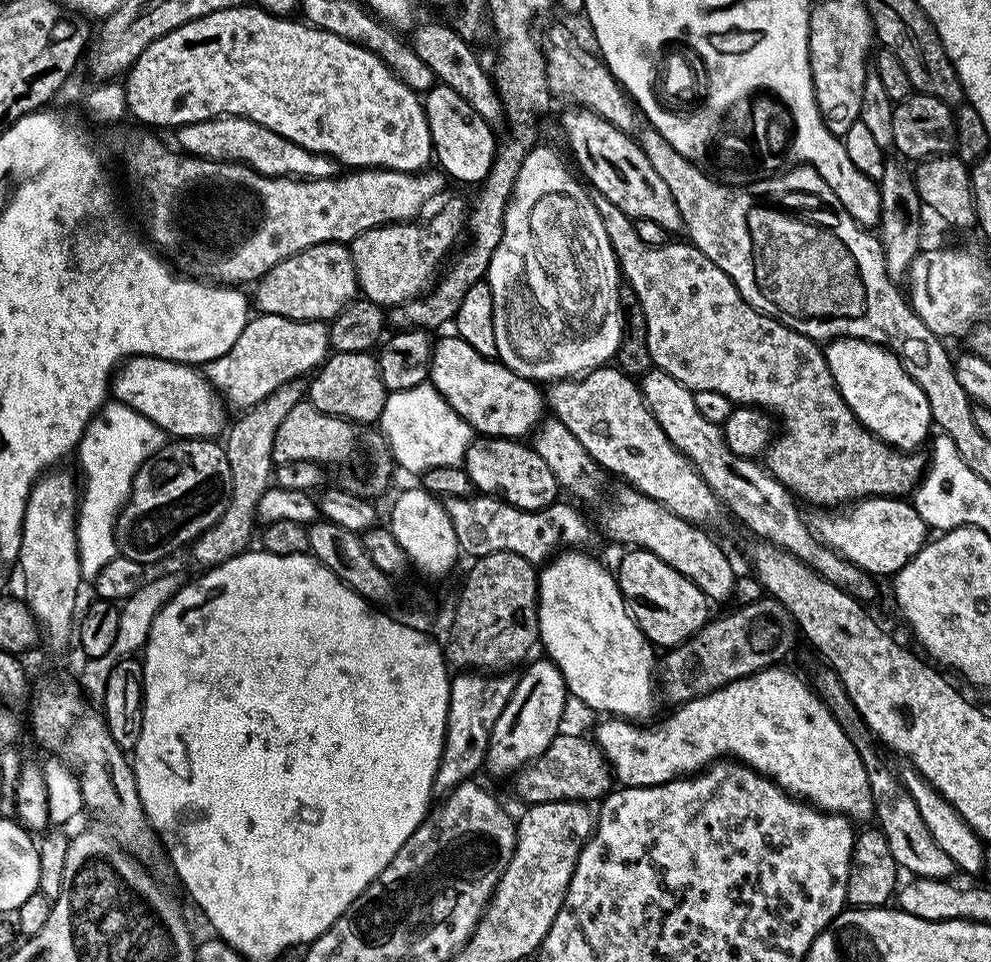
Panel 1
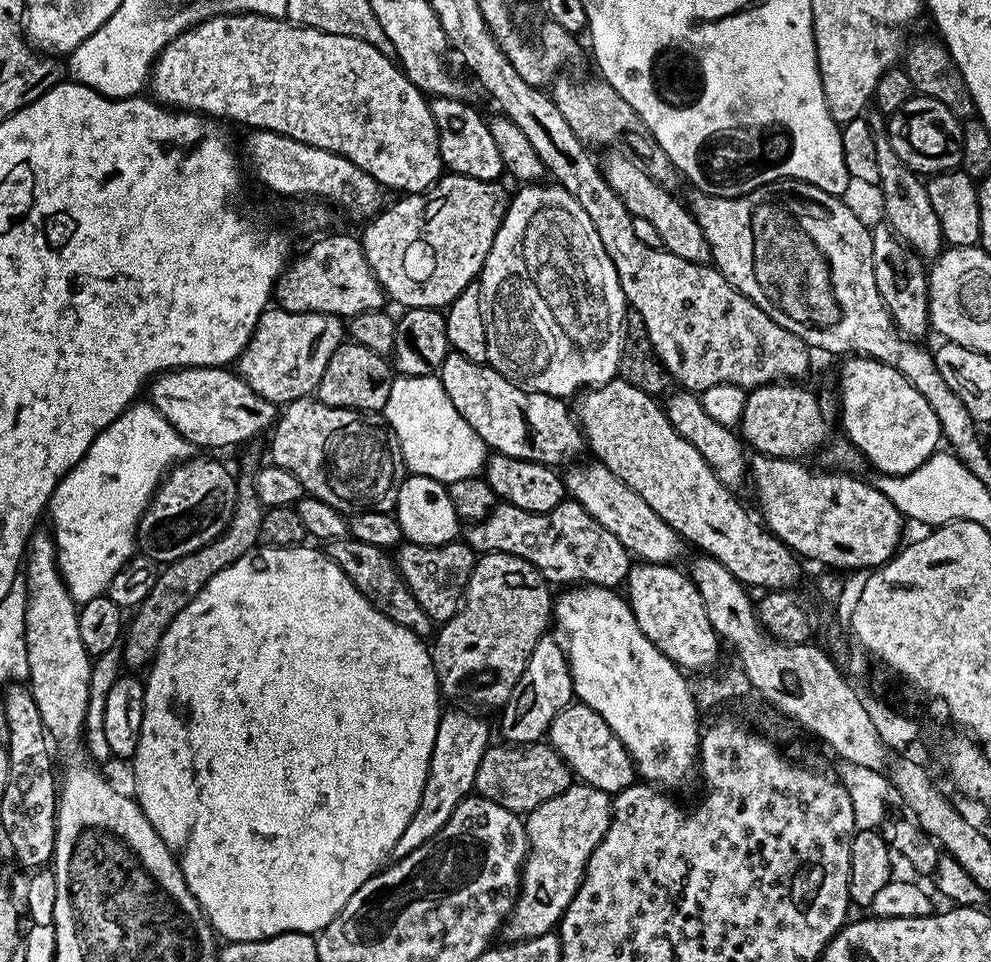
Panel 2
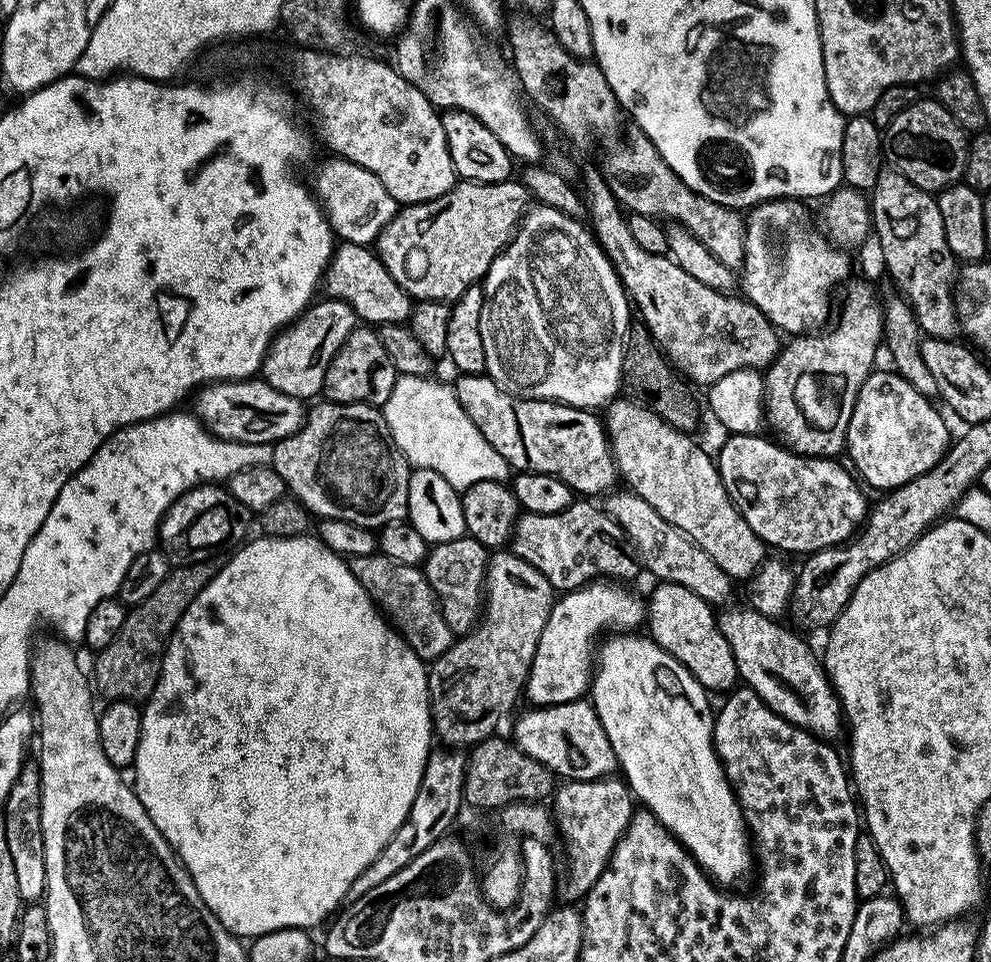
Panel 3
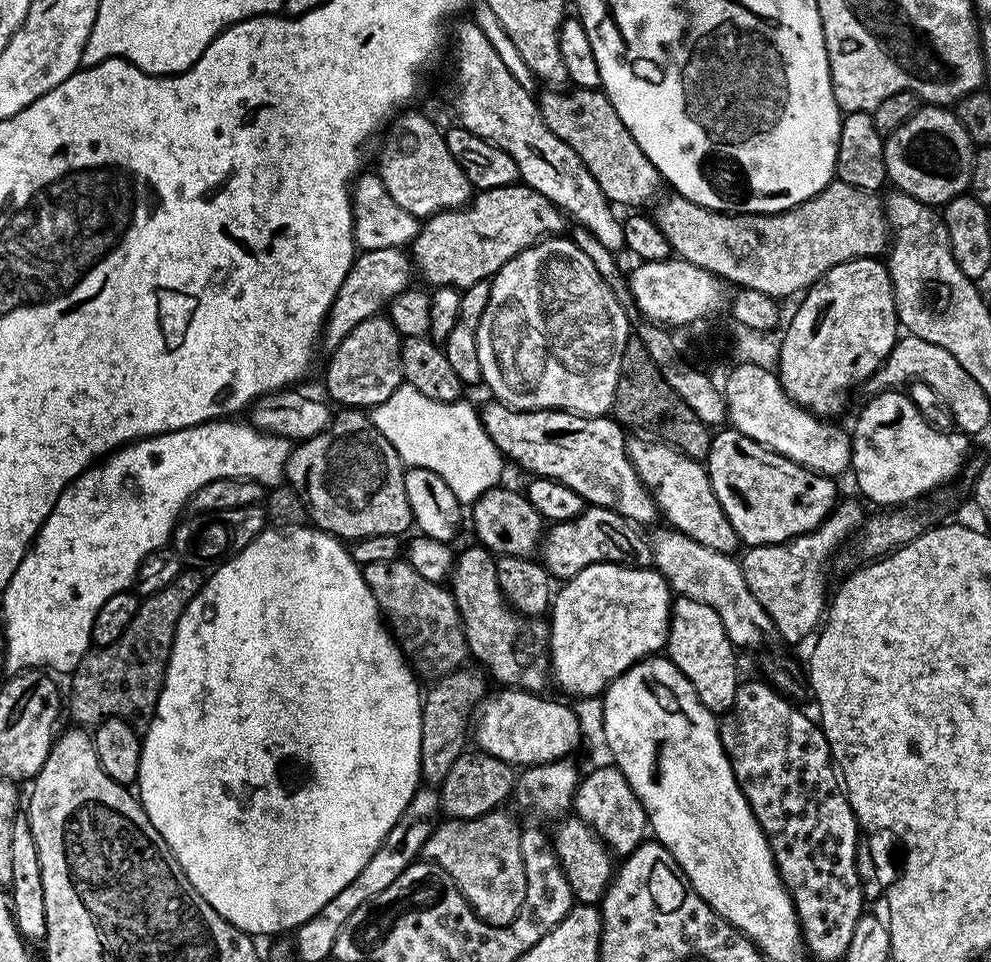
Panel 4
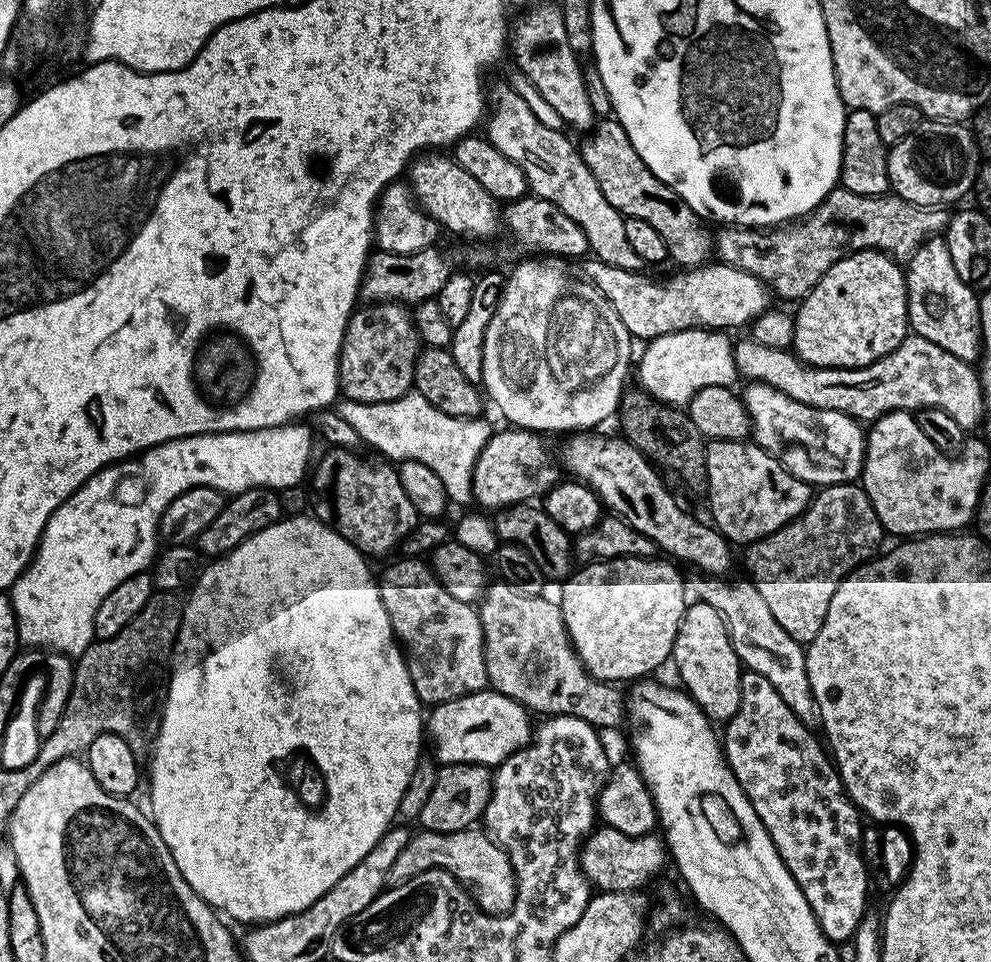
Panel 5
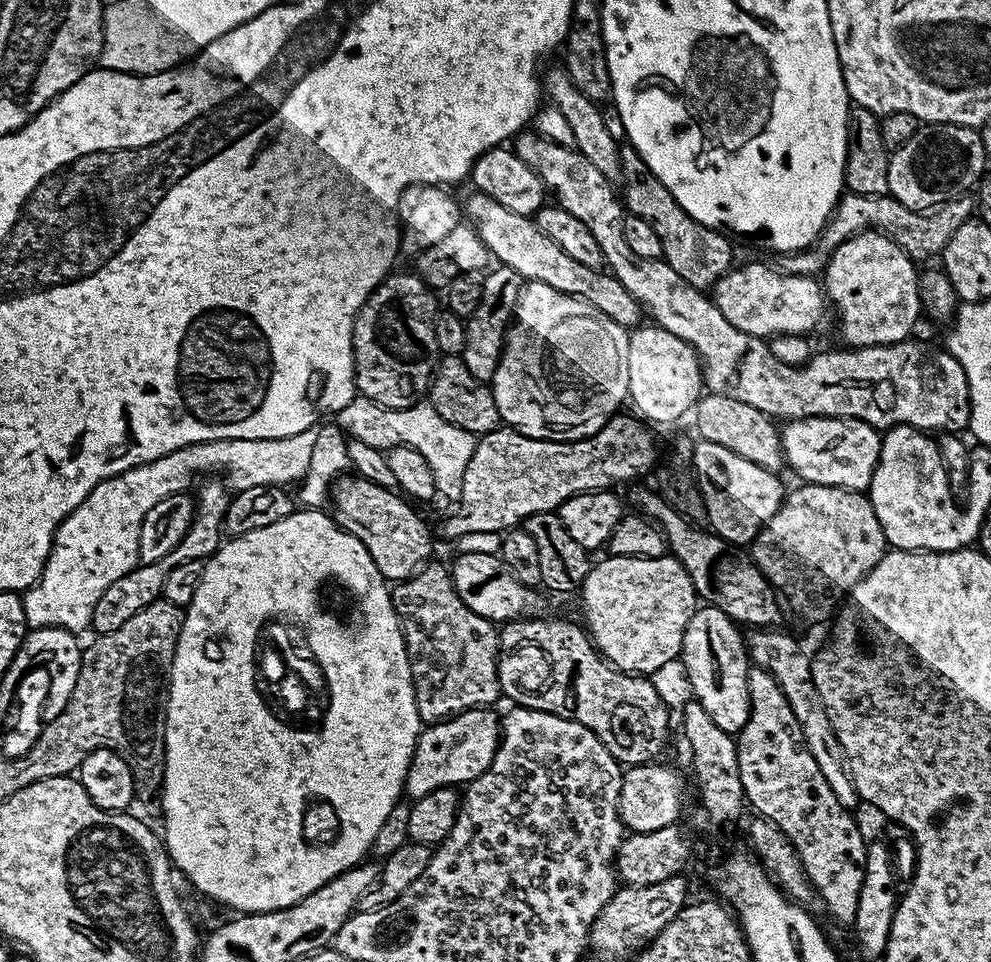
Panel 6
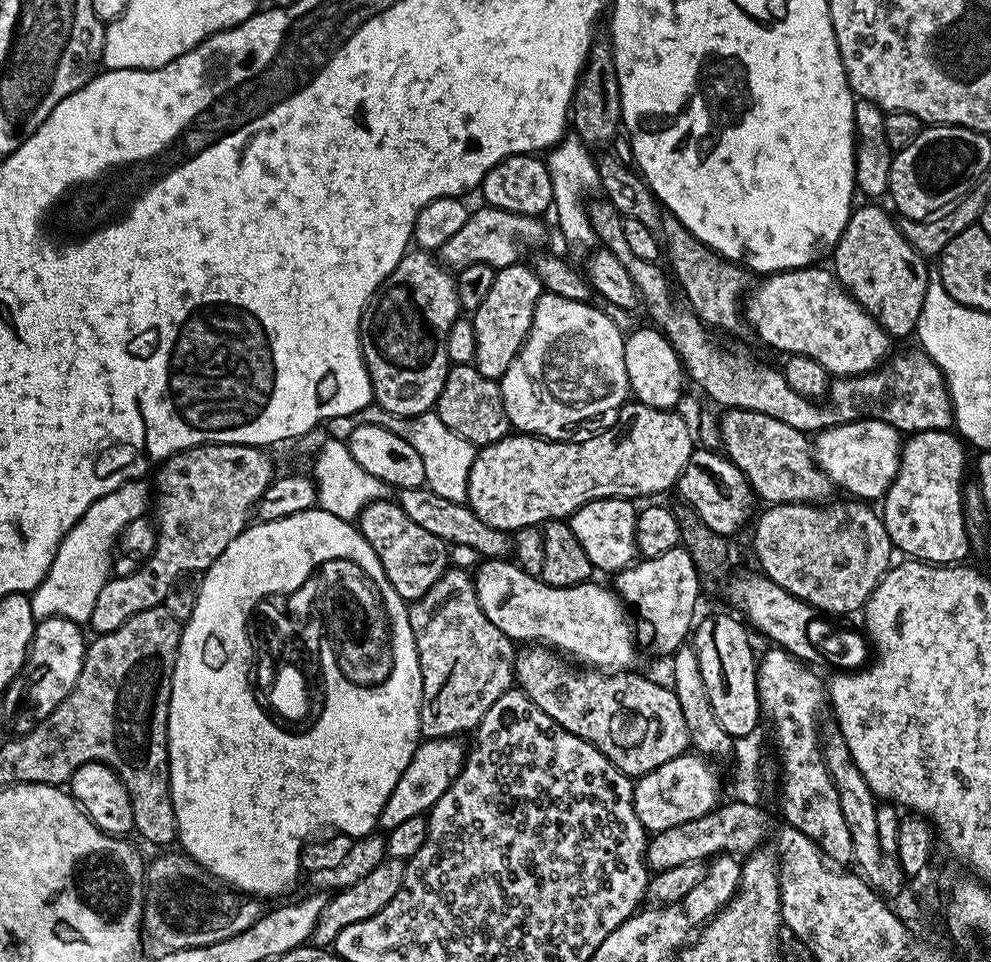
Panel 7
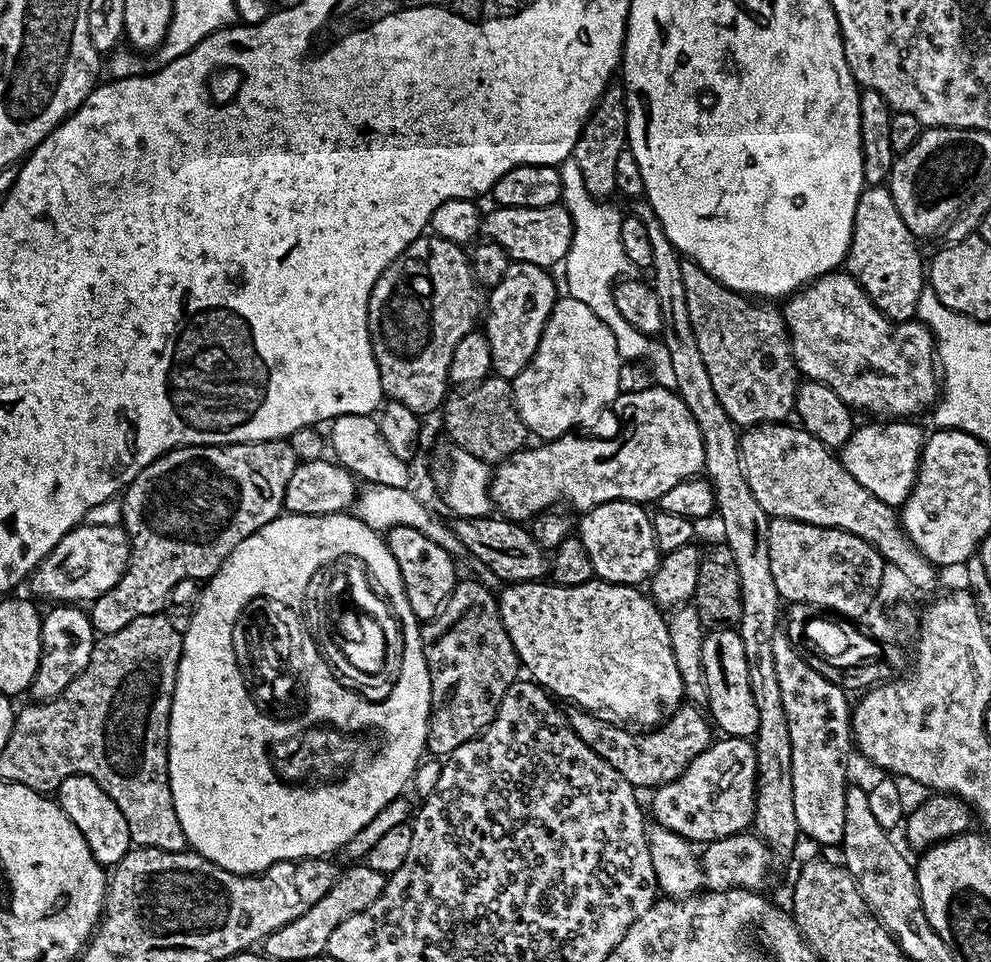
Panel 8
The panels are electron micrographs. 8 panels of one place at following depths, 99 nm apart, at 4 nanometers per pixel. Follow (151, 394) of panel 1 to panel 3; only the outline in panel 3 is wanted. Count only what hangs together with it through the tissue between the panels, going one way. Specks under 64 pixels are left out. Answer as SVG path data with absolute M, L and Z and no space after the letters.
M262 378L247 380L222 380L205 384L195 393L194 415L213 436L219 440L243 444L275 444L276 441L294 434L304 425L305 401L290 394L274 390Z

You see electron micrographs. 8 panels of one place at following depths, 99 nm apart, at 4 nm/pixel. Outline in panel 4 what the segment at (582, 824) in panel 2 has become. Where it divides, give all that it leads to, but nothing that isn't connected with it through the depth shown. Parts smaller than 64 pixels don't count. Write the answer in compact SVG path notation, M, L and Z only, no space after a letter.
M615 766L596 768L585 775L576 788L574 812L579 819L584 820L608 845L617 857L629 856L638 845L645 843L649 831L648 814L642 802L634 794L630 782L626 782L620 769Z

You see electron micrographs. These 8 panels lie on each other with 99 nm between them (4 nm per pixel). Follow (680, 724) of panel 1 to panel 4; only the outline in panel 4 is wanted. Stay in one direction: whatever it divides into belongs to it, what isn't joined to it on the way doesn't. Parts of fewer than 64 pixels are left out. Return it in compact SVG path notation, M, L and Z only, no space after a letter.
M500 690L497 696L491 696L479 705L474 716L474 744L476 740L475 747L479 751L513 766L531 766L571 757L571 752L579 746L580 720L574 709L567 708L556 700L547 700L547 695L523 690Z

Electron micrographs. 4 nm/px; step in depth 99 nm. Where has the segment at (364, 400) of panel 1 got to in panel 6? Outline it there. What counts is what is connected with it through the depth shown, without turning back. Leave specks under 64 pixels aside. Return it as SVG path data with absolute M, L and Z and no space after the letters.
M393 271L381 280L352 323L356 390L383 408L409 408L425 399L440 351L434 338L437 293L411 271Z

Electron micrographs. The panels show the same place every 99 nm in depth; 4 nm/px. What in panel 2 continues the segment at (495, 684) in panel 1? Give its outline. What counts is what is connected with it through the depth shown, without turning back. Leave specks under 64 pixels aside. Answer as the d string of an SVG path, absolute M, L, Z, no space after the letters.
M460 706L441 711L438 722L438 734L434 734L434 750L430 754L430 766L426 774L426 786L422 786L422 798L418 802L418 810L414 818L402 830L402 838L394 842L391 859L402 860L423 843L430 842L442 830L442 826L450 819L450 814L463 799L466 799L476 787L478 762L482 762L482 754L490 747L488 740L488 724L479 720L471 711Z

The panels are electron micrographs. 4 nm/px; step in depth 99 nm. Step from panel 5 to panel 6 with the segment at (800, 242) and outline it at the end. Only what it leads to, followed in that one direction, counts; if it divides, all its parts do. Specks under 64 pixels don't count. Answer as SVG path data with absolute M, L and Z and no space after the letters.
M848 192L841 195L840 199L836 201L836 209L832 211L831 216L825 222L815 245L802 252L783 253L779 257L778 267L781 272L791 276L819 277L828 263L829 256L837 246L846 242L851 236L869 230L882 232L889 236L913 262L921 262L920 260L928 260L931 256L939 257L944 251L946 242L950 242L950 237L958 230L958 226L962 226L962 222L973 219L973 216L974 200L968 194L956 196L935 210L915 212L902 206L902 202L898 202L891 194L887 196L859 196Z

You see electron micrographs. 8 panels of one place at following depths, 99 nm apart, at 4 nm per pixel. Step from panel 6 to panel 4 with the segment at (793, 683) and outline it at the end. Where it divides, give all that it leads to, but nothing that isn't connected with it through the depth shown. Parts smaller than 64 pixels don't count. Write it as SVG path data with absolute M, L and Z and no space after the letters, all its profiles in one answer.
M671 526L663 527L657 527L657 532L650 536L652 563L656 571L664 576L664 581L673 593L694 598L717 612L730 642L737 649L760 648L771 640L775 641L777 634L774 622L770 622L770 614L762 610L758 598L750 594L750 586L746 586L746 578L742 578L739 561L729 553L694 542L688 535L677 532Z

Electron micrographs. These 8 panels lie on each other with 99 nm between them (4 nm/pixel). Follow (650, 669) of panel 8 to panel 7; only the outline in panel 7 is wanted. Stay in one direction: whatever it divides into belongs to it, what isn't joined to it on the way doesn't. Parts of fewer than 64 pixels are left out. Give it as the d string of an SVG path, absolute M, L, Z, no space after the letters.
M508 558L484 560L475 569L474 579L478 606L482 606L482 614L486 614L486 618L490 618L490 622L494 622L494 626L498 626L498 630L502 630L502 634L509 636L513 642L551 648L565 657L573 656L568 658L577 665L587 666L592 670L607 670L613 673L637 667L636 644L632 641L632 628L628 625L629 613L611 587L603 588L602 585L596 584L597 582L565 588L550 586L540 577L526 574L526 570L522 570L519 564Z

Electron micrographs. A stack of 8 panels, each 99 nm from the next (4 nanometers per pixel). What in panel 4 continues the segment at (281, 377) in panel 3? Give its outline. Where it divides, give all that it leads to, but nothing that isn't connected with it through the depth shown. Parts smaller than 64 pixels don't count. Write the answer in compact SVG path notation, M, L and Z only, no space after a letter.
M404 248L361 251L352 261L352 268L346 274L338 294L334 298L328 318L324 322L322 344L325 349L336 348L366 318L377 315L398 294L402 294L414 284L412 257Z

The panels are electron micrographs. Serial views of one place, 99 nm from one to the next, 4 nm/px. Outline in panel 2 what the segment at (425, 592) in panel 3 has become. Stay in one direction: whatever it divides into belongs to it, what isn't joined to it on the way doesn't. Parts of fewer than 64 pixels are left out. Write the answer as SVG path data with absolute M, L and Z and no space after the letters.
M345 538L327 541L326 555L379 612L386 614L386 618L390 618L398 626L406 626L406 630L410 630L415 636L428 638L433 635L433 620L428 617L426 610L422 610L422 606L418 606L418 598L410 594L410 586L406 586L402 574L396 568L395 559L385 549L370 546L370 542Z

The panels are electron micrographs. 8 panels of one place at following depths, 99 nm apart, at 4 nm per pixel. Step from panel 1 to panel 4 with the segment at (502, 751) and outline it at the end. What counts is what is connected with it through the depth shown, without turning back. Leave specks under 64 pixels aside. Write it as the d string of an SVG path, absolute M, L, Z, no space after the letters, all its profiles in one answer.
M595 564L586 566L574 578L563 581L555 593L554 599L550 605L550 631L548 634L548 650L550 653L550 676L564 692L569 692L572 696L596 696L599 697L607 690L614 681L623 674L623 672L637 664L640 660L647 660L659 653L668 642L668 621L672 618L672 602L674 593L669 588L668 583L664 581L661 572L651 568L627 568L625 564Z

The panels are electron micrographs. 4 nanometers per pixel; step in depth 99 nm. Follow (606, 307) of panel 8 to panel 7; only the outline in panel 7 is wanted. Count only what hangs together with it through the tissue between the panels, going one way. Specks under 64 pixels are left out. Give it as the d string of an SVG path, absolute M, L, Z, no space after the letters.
M565 134L553 148L547 149L546 163L550 182L554 186L552 208L560 223L560 232L572 244L588 244L597 239L596 232L588 220L588 192L596 192L600 187L600 175L596 169L598 160L593 149L575 134Z

